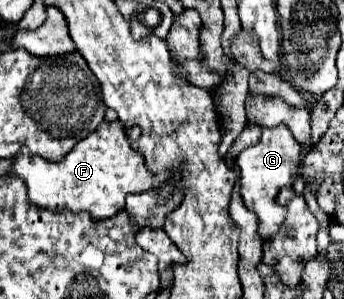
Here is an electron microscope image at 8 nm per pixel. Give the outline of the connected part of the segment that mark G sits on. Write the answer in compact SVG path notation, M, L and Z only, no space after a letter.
M280 124L276 128L262 128L262 140L256 146L246 148L236 158L236 164L240 168L240 194L246 208L258 216L258 236L262 238L262 242L270 242L286 218L286 208L276 204L276 196L280 188L292 186L292 174L300 166L300 152L302 146L294 142L290 130Z

